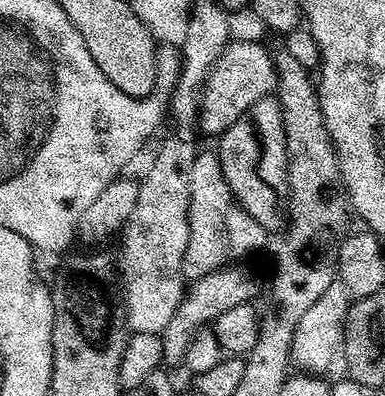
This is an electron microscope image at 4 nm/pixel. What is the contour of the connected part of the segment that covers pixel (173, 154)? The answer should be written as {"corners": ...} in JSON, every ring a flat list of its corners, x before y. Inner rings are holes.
{"corners":[[182,126,163,140,146,179,141,179,138,185,136,208,132,208,132,216,128,216,120,231,122,255,116,258,116,270,124,291,128,326,136,334,152,332,161,335,182,302,182,261,190,235,188,176,196,153,195,127,191,126]]}

